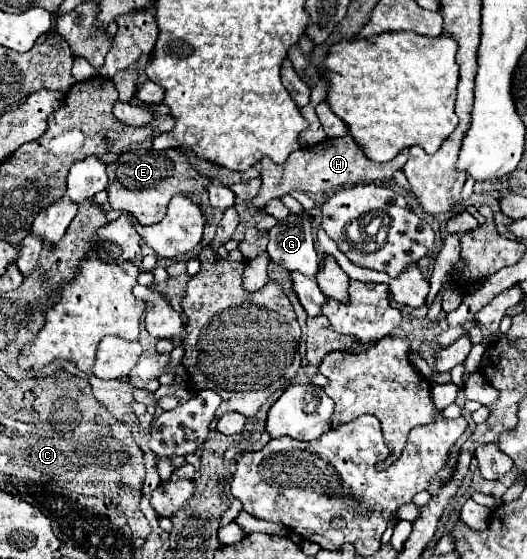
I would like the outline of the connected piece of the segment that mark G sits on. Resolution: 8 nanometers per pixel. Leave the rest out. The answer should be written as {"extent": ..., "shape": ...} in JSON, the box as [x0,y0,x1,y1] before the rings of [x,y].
{"extent":[268,213,320,277],"shape":[[[290,213],[270,229],[268,257],[288,271],[300,271],[308,277],[316,275],[320,261],[314,249],[312,219],[308,213]]]}

